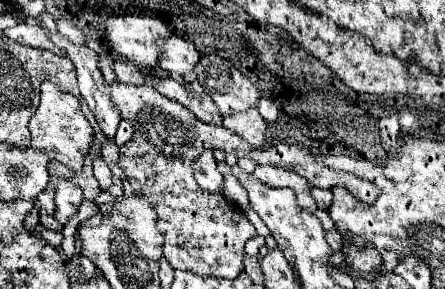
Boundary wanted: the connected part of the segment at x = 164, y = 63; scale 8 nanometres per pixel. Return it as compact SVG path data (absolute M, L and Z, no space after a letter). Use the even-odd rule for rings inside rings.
M179 36L159 38L159 68L163 72L179 76L183 82L193 82L197 78L195 66L199 58L201 54L191 42Z

